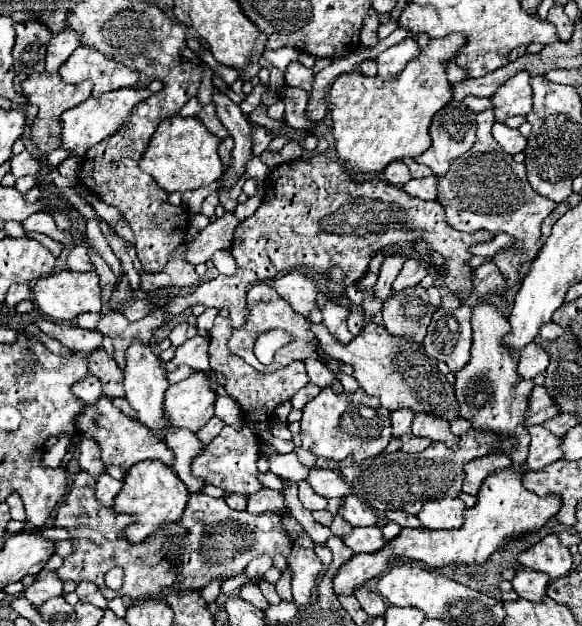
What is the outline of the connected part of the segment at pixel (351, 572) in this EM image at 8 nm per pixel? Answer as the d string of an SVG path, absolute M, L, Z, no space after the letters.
M505 468L489 478L485 478L477 504L463 512L465 524L459 530L427 530L427 528L403 528L393 540L389 540L381 550L373 554L355 554L345 562L333 578L333 592L337 596L353 594L357 586L363 586L371 578L383 574L387 566L397 558L409 558L423 562L431 568L443 568L449 564L483 564L493 552L501 550L509 540L523 534L537 532L549 518L557 514L561 500L557 496L537 496L525 490L521 478L513 470Z

